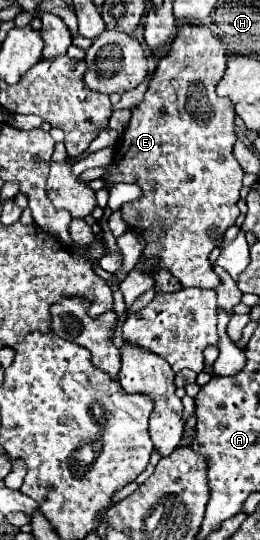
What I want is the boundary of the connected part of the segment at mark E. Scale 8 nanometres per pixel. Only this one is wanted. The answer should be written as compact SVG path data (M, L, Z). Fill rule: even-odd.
M183 25L171 43L167 55L159 61L145 99L133 107L133 117L129 127L123 133L123 143L117 151L115 161L109 165L109 187L115 183L137 183L143 189L143 197L121 207L123 219L145 239L143 257L157 257L159 267L175 275L183 287L203 287L213 289L219 285L217 273L209 263L209 253L215 249L215 241L209 239L207 229L217 227L219 233L225 233L239 215L237 199L241 191L243 169L233 157L233 145L237 141L233 119L235 109L231 99L219 97L215 87L225 73L227 51L221 39L201 25Z

